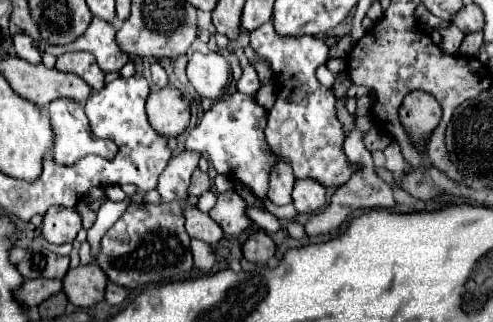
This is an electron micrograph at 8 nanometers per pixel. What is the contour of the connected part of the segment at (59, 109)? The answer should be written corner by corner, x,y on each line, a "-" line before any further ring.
59,98
59,100
53,100
51,106
49,106
49,112
51,112
51,124
53,124
53,130
55,130
55,148
53,148
53,160
61,166
73,166
77,160
89,156
89,154
97,154
101,158
107,158
107,160
113,160
115,154
117,154
117,146
113,140
103,140
103,138
97,138
89,126
89,120
87,120
87,114
83,110
83,106
79,102
73,102
69,98

